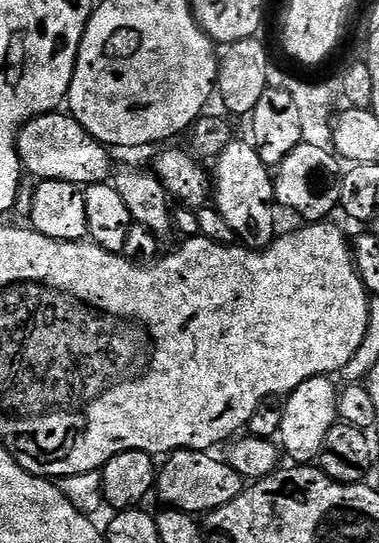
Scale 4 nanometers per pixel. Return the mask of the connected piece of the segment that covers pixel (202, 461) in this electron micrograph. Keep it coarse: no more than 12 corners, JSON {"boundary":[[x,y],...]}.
{"boundary":[[208,451],[163,460],[165,508],[203,517],[230,505],[246,481]]}

